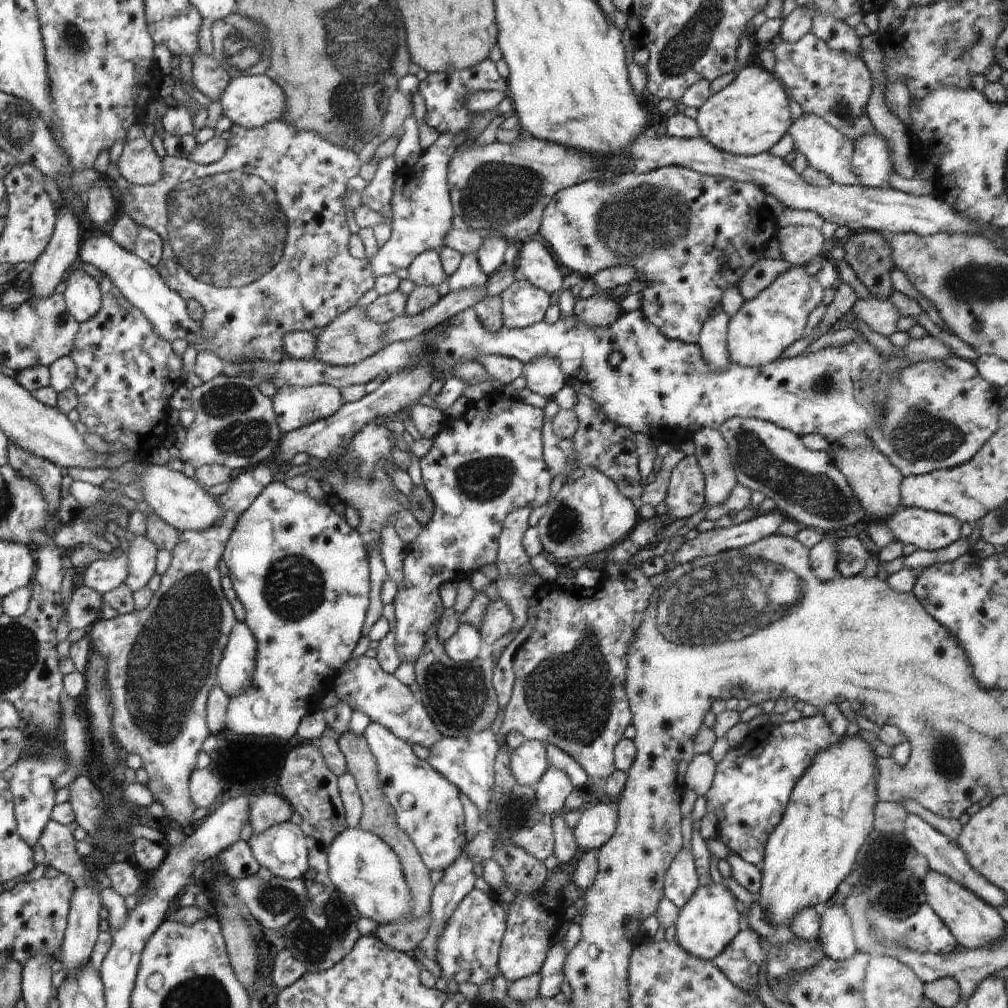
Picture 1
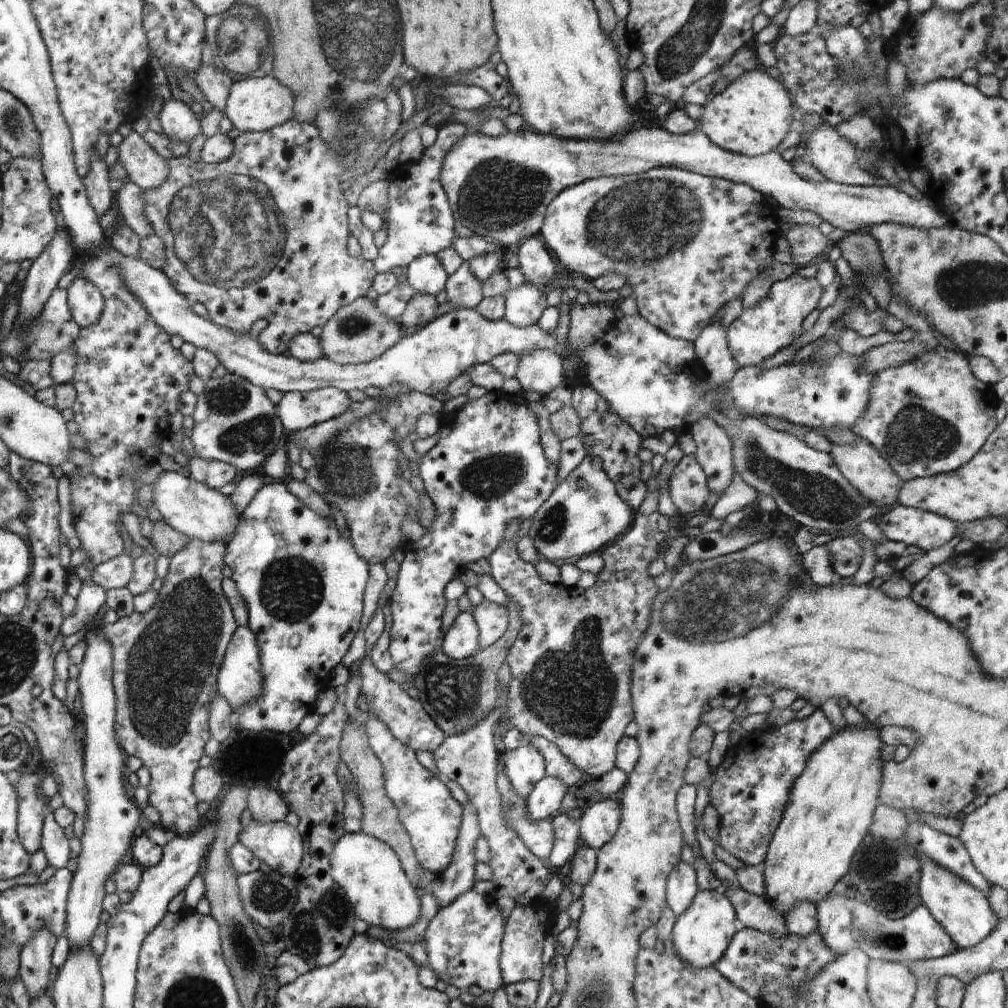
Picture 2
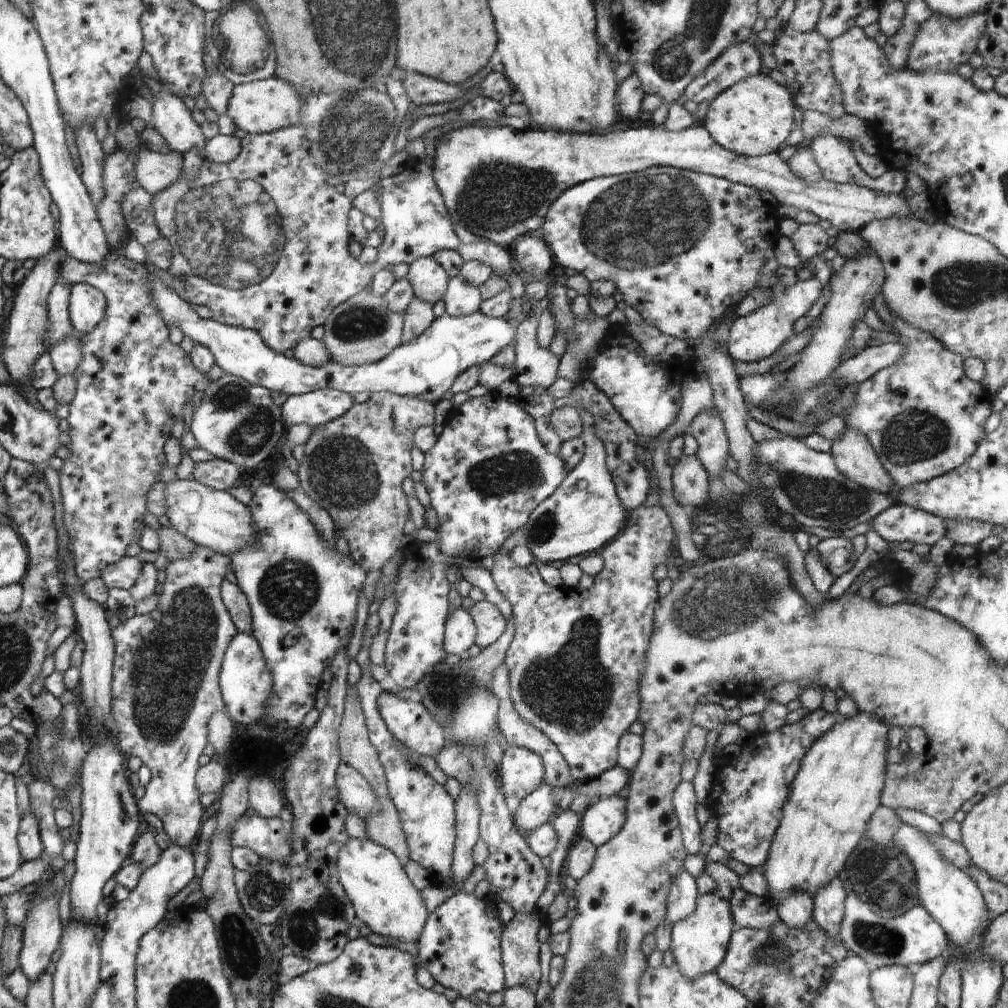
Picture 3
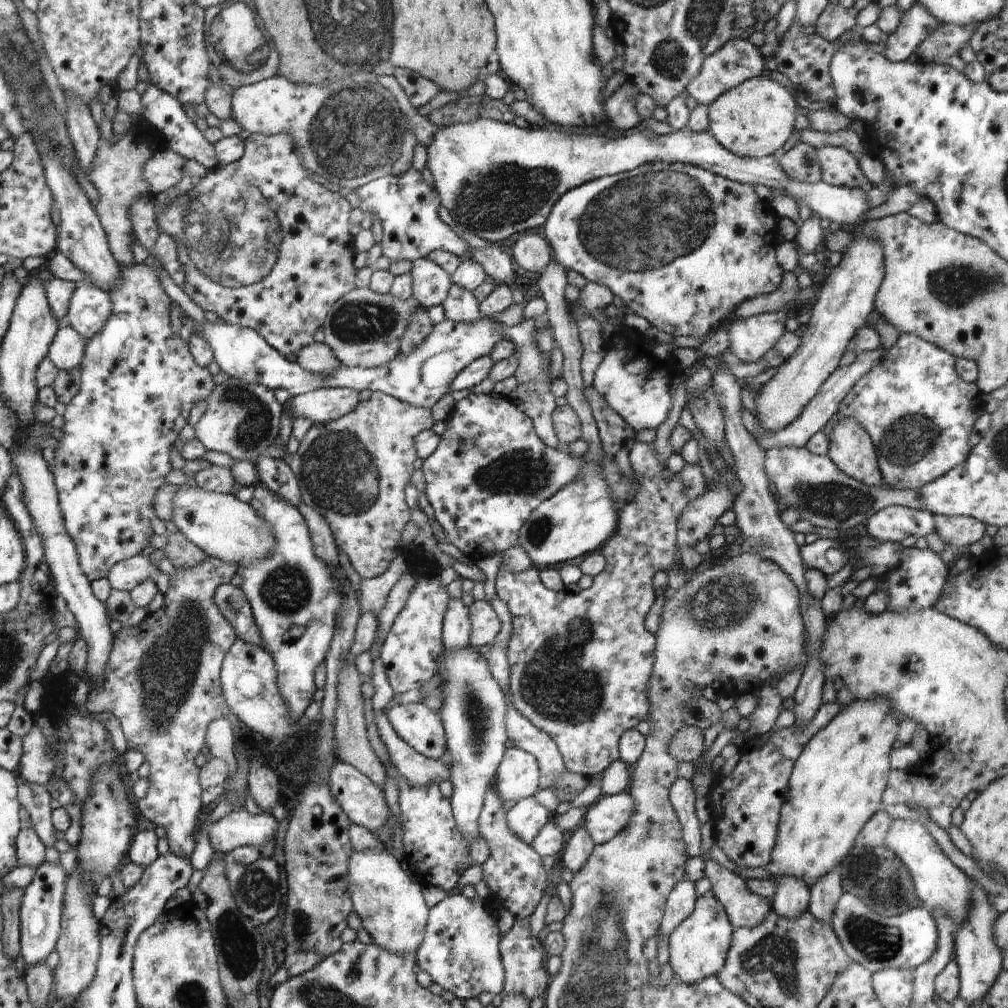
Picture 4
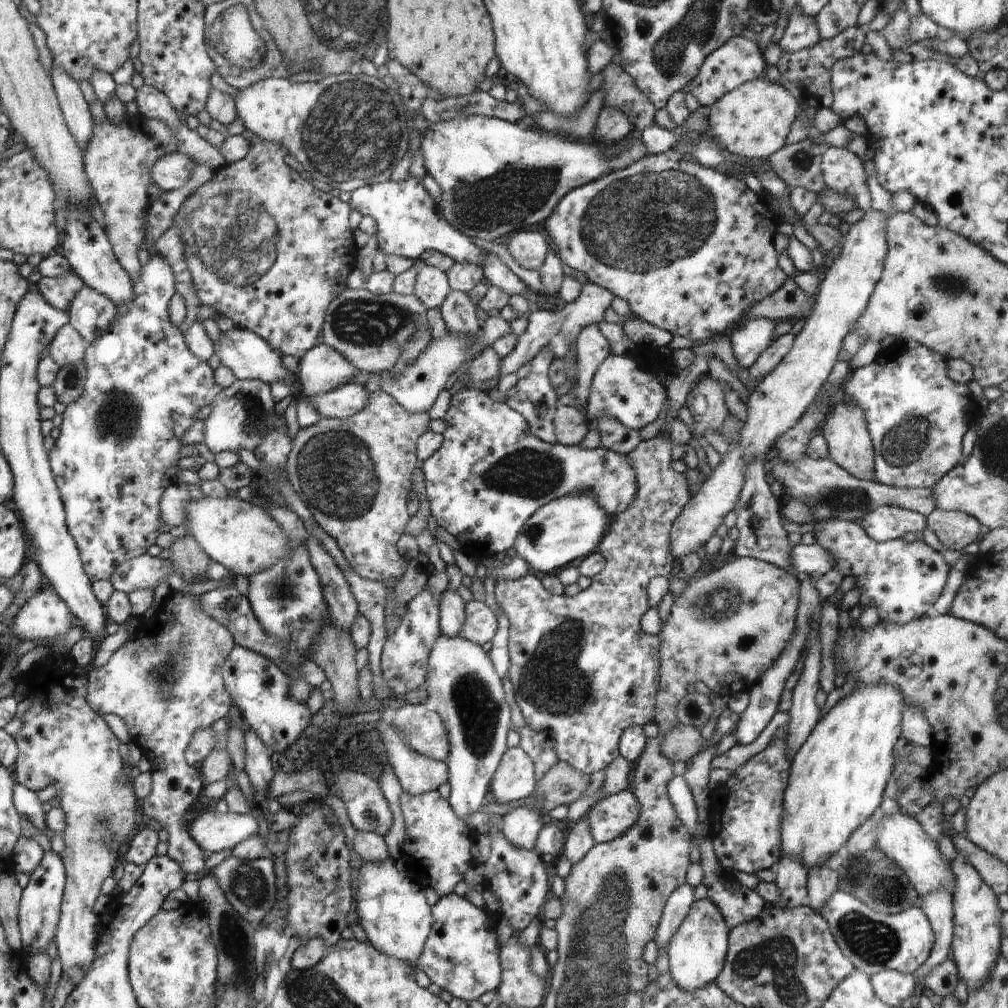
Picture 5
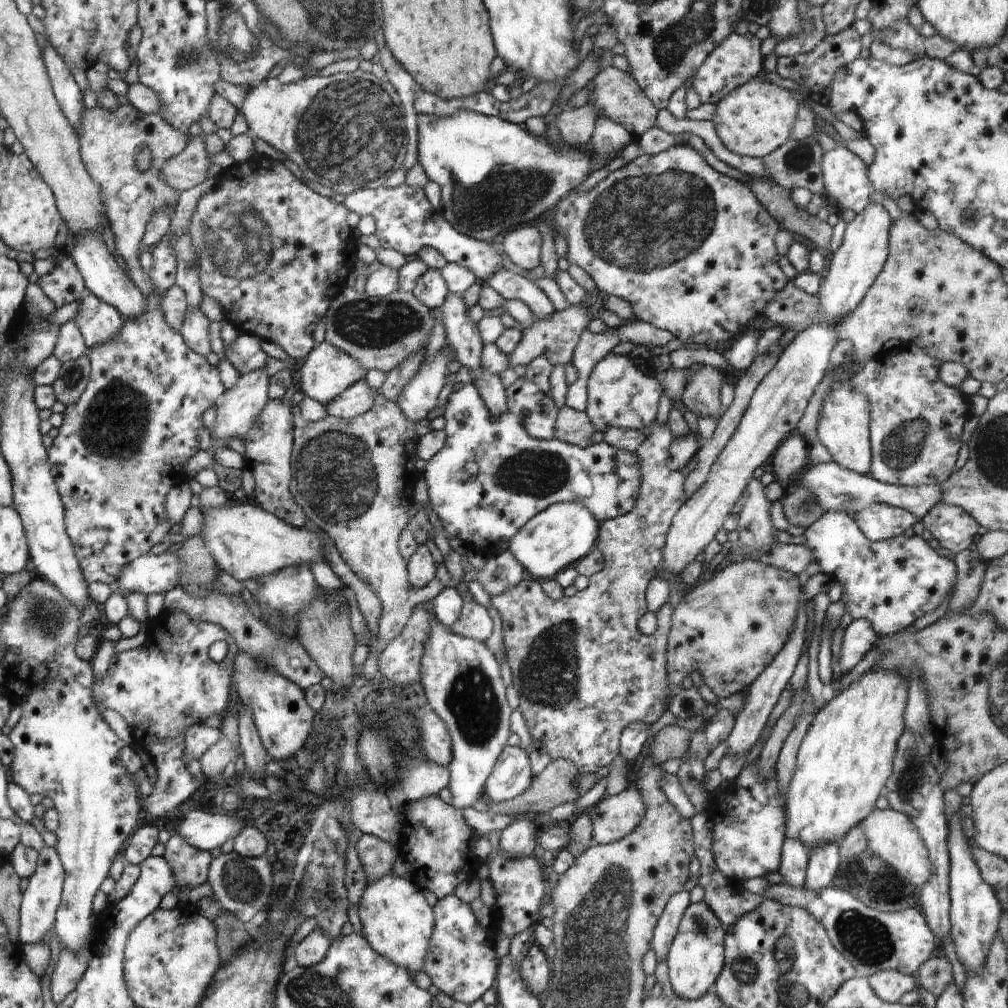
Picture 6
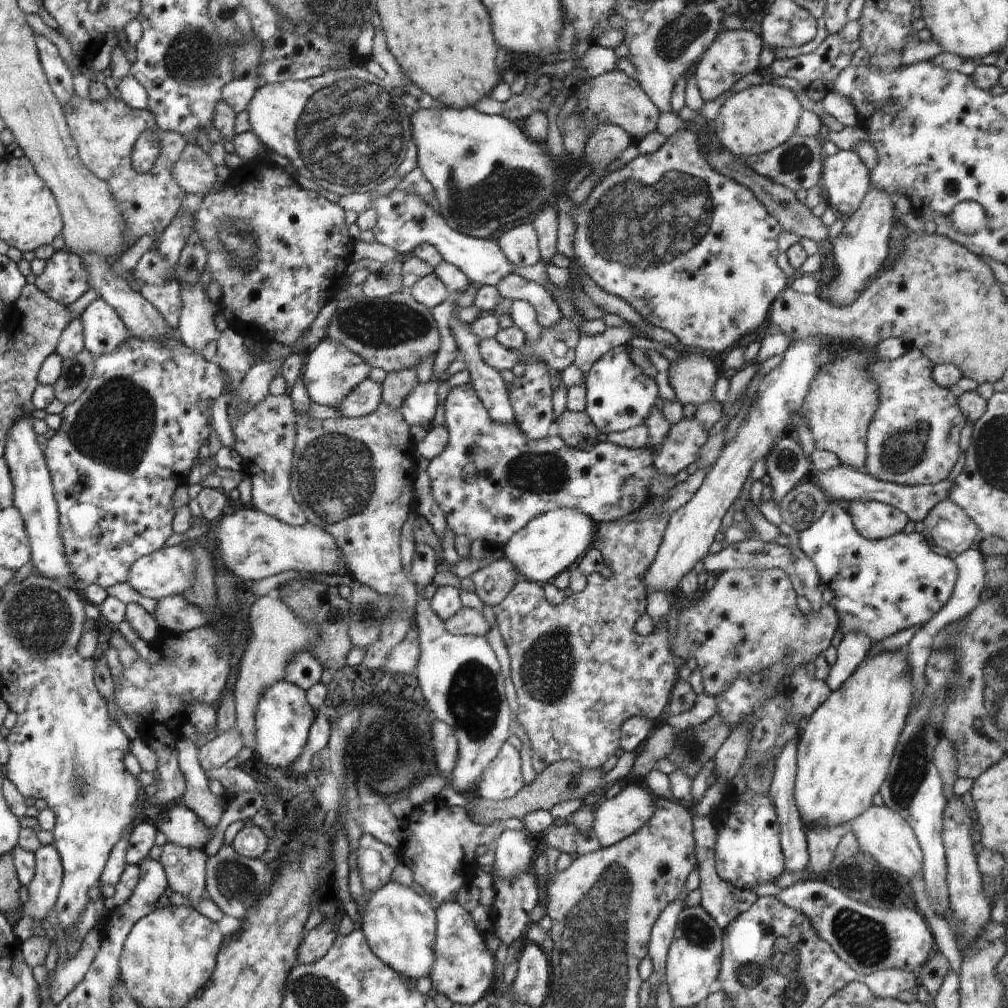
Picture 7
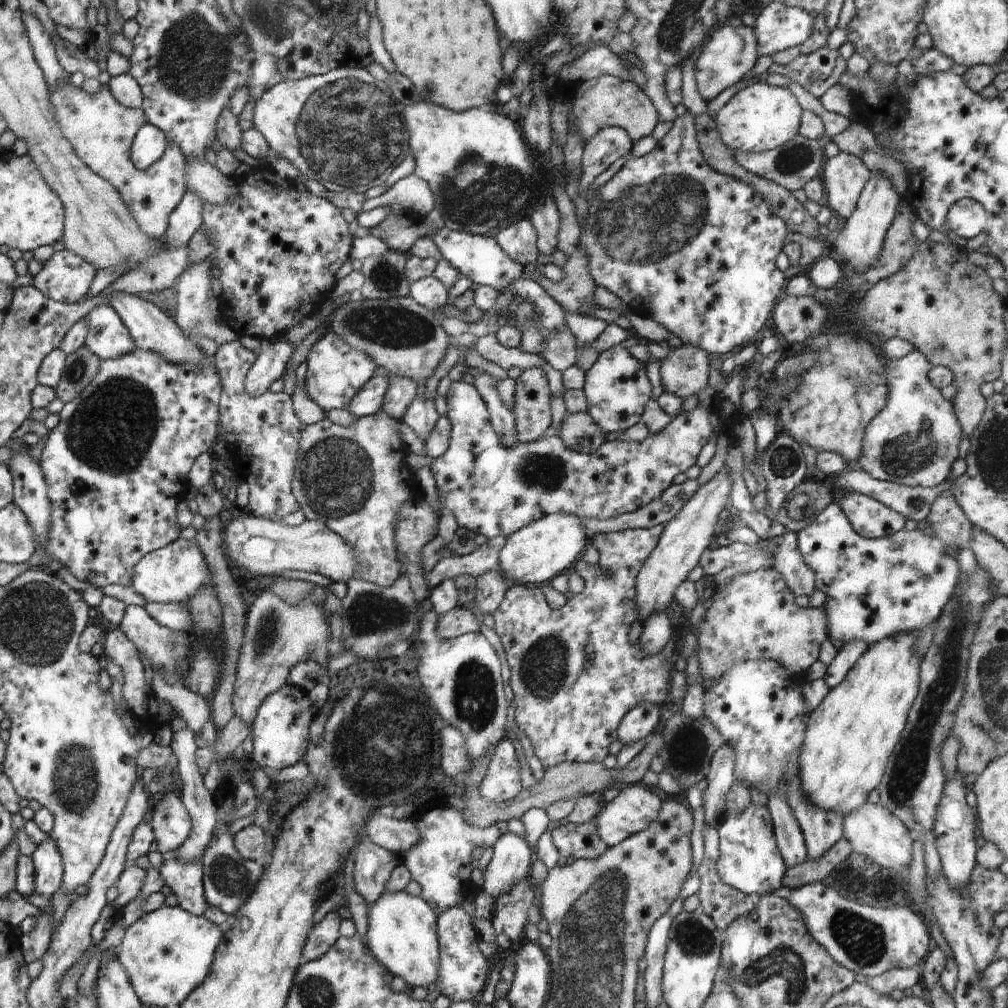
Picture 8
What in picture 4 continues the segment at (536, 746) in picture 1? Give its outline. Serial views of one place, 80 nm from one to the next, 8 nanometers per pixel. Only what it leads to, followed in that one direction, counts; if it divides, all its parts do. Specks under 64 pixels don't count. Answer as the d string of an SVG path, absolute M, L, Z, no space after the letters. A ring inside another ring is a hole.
M515 745L506 749L496 772L493 788L503 801L518 802L540 791L538 781L538 761L532 754Z

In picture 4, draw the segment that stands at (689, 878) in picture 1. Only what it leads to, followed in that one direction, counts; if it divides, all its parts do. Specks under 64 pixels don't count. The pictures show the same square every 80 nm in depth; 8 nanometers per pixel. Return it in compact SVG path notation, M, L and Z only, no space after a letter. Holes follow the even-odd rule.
M684 878L670 891L658 936L665 939L685 919L692 914L697 895L695 883Z

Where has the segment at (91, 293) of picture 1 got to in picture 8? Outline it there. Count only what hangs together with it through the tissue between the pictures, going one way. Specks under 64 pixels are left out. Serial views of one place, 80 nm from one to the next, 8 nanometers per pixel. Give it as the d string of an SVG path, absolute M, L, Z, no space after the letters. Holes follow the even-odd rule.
M97 306L86 318L88 334L85 345L102 360L117 359L135 349L135 342L130 336L129 329L111 306Z

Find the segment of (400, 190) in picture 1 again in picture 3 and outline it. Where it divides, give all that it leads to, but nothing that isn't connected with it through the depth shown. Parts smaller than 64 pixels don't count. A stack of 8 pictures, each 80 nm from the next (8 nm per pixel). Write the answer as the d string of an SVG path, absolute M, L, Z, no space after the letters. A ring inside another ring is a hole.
M419 161L395 176L384 176L372 188L377 189L381 208L382 242L377 248L377 260L385 268L395 264L413 263L420 257L431 257L436 251L456 251L461 240L452 234L452 224L446 218L444 197L433 177L433 167Z

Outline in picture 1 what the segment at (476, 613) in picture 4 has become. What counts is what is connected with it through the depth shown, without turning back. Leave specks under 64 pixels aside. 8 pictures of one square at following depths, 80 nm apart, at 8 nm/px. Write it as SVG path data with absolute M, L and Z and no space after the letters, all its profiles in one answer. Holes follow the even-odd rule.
M501 598L490 601L483 613L482 626L479 628L481 642L492 644L498 638L508 633L513 625L513 614L511 608Z

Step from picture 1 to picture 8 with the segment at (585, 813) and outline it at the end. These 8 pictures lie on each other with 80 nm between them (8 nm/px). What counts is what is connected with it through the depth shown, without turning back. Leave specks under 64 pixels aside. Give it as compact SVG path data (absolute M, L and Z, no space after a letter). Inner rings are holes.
M633 784L621 787L620 792L611 801L602 803L602 810L596 816L598 834L609 847L613 847L650 826L658 818L664 799L657 790L646 785Z

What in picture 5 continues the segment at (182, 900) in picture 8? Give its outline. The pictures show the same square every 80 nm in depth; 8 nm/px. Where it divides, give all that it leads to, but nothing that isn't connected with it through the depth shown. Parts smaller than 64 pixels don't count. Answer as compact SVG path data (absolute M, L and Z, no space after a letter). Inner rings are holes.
M171 590L155 618L147 623L140 622L138 629L112 654L108 663L88 674L87 700L90 706L95 711L103 712L103 715L112 713L120 716L128 727L131 742L141 748L142 754L150 762L152 789L140 806L146 816L158 820L168 831L167 855L181 865L183 873L191 877L203 872L207 858L197 841L186 832L189 828L184 814L202 792L202 780L196 767L186 762L184 752L195 730L211 727L217 720L226 718L232 706L221 668L233 648L233 633L203 610L201 596Z

